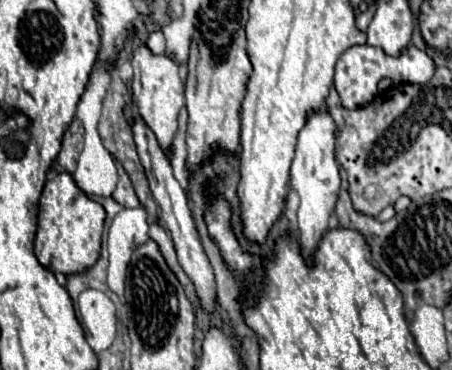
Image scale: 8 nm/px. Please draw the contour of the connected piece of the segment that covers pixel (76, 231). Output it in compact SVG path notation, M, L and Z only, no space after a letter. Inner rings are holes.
M66 172L54 174L42 192L38 204L38 232L34 240L34 252L42 266L52 272L62 274L78 274L90 266L100 256L100 238L104 230L104 208L90 200L74 182L74 178Z

